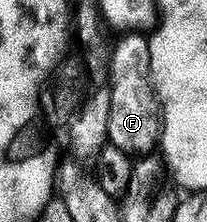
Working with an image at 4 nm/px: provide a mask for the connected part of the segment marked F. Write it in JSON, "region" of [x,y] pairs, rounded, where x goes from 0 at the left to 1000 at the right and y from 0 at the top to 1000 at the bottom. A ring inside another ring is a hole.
{"region":[[[609,149],[585,162],[594,176],[570,198],[546,198],[531,261],[522,270],[522,338],[531,320],[531,378],[522,378],[522,405],[531,419],[531,486],[522,491],[522,635],[580,671],[599,671],[609,694],[633,707],[686,707],[725,680],[768,658],[778,613],[778,486],[763,477],[763,423],[744,414],[744,369],[725,342],[725,275],[720,275],[720,194],[725,180],[700,153],[686,149]]]}

